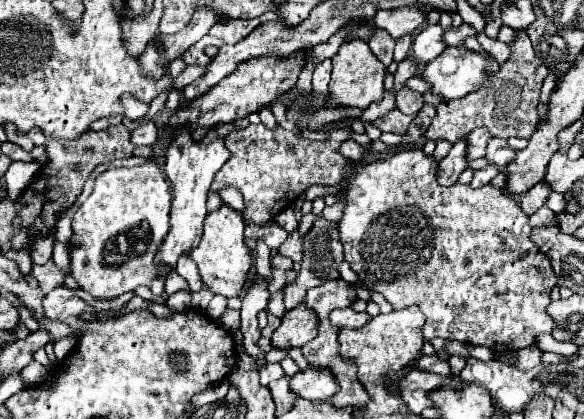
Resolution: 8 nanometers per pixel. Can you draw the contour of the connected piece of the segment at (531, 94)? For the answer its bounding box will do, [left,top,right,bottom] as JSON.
[425,31,547,143]

